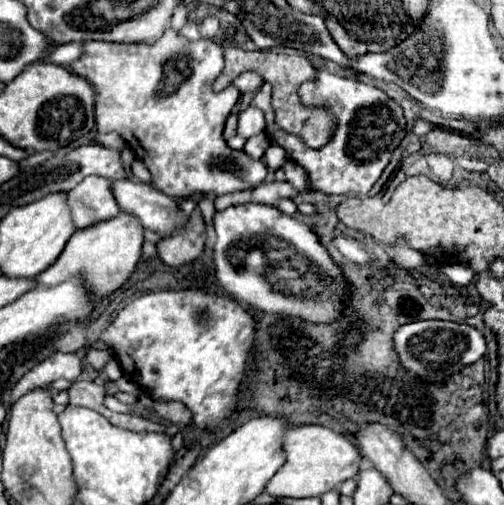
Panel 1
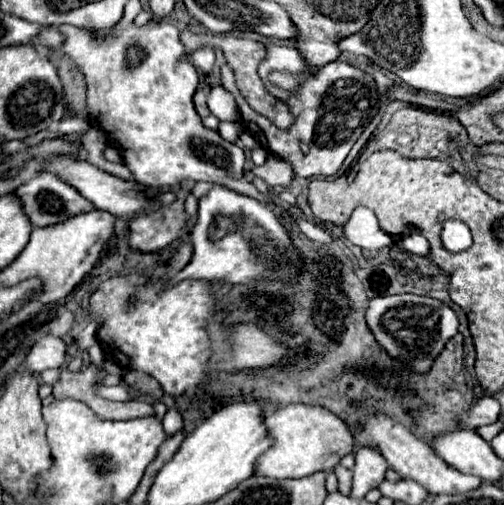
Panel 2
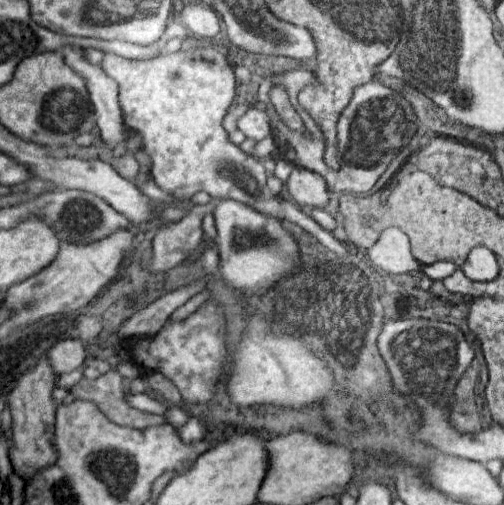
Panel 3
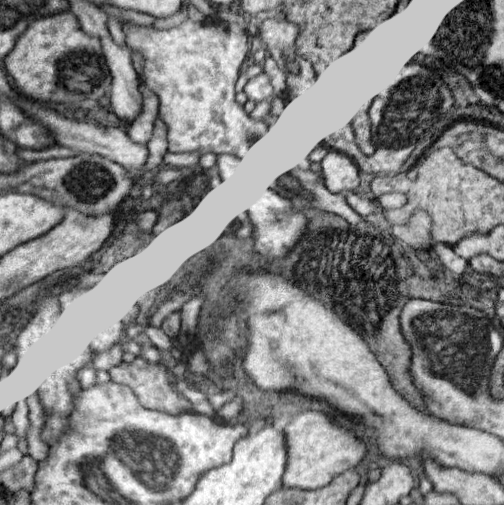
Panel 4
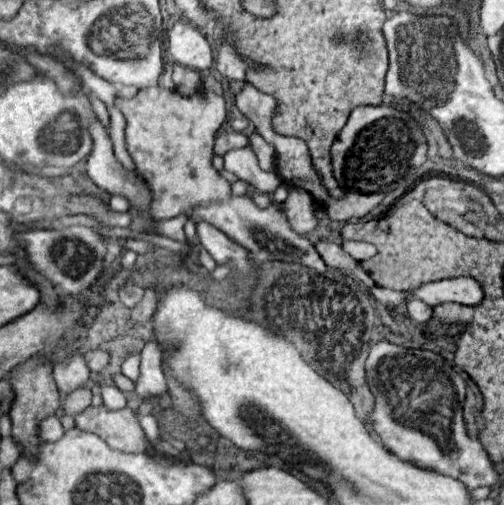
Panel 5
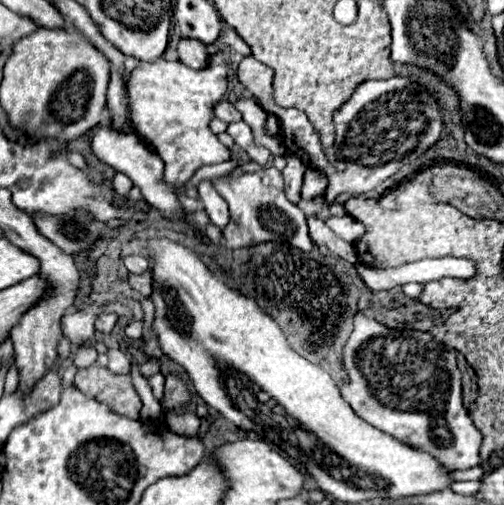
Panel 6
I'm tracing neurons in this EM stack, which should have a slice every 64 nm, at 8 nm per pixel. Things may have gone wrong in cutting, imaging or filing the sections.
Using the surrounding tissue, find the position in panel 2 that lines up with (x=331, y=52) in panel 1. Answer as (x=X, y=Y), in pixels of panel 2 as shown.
(x=299, y=35)

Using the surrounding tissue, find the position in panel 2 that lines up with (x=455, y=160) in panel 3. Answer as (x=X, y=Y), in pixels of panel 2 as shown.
(x=422, y=133)

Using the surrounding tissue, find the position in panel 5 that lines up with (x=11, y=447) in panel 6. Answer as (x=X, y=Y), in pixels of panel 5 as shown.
(x=14, y=476)

